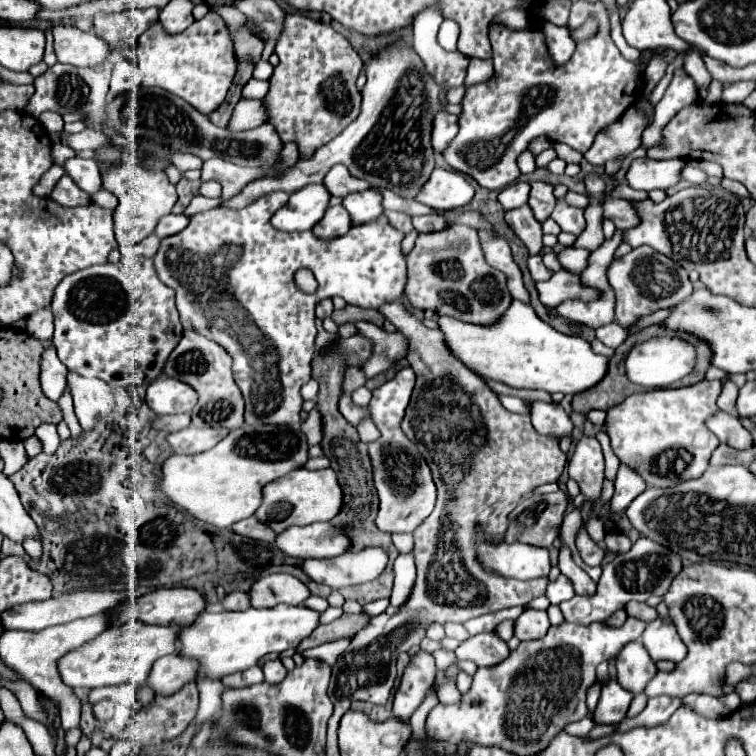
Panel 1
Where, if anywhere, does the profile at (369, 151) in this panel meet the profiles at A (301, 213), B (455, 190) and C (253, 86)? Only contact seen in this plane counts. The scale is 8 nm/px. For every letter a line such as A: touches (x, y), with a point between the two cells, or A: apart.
A: touches (305, 186)
B: touches (423, 183)
C: apart

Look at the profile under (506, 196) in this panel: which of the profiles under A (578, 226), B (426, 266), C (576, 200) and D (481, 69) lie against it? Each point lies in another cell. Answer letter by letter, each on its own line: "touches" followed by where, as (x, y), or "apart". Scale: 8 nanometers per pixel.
A: apart
B: apart
C: apart
D: apart

